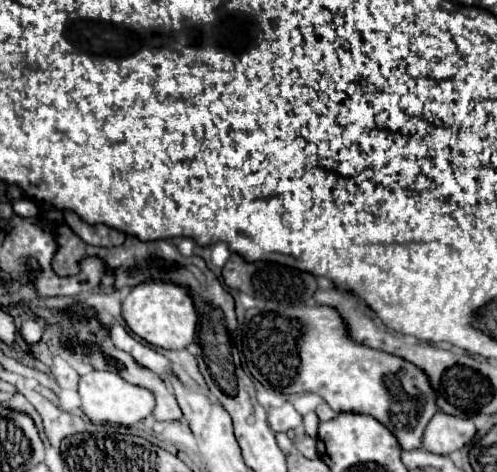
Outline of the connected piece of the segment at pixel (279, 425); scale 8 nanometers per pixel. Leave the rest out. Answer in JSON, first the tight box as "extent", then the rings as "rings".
{"extent":[267,401,303,431],"rings":[[[287,401],[281,407],[271,407],[267,411],[269,415],[269,427],[273,431],[289,431],[289,429],[301,429],[303,425],[303,417],[299,415],[299,411]]]}

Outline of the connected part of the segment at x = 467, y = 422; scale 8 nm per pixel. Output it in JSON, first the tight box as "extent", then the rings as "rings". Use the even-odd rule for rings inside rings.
{"extent":[423,411,477,455],"rings":[[[437,411],[425,427],[423,433],[423,449],[439,455],[447,455],[451,451],[461,449],[475,437],[477,429],[471,419],[465,417],[449,417],[447,413]]]}

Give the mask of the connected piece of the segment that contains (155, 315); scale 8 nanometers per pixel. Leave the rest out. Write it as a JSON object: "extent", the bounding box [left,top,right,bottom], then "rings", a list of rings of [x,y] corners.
{"extent":[123,281,197,349],"rings":[[[149,281],[135,285],[123,301],[123,317],[129,329],[147,343],[163,349],[185,349],[195,339],[197,309],[189,291],[175,283]]]}

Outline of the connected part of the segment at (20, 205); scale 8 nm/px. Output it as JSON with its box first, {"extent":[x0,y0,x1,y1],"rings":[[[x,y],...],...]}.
{"extent":[13,199,37,217],"rings":[[[17,199],[17,201],[13,201],[13,211],[19,217],[35,217],[37,205],[31,199]]]}

